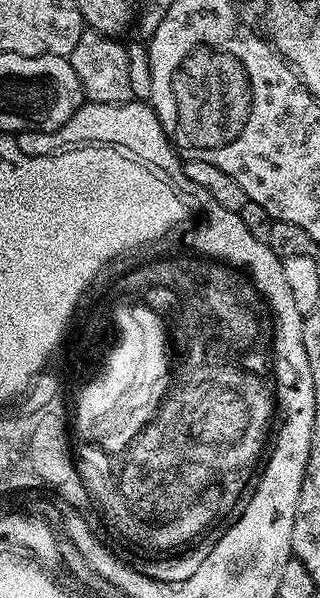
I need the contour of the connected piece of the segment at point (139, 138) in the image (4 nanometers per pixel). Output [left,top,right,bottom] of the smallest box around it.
[16,100,209,203]

